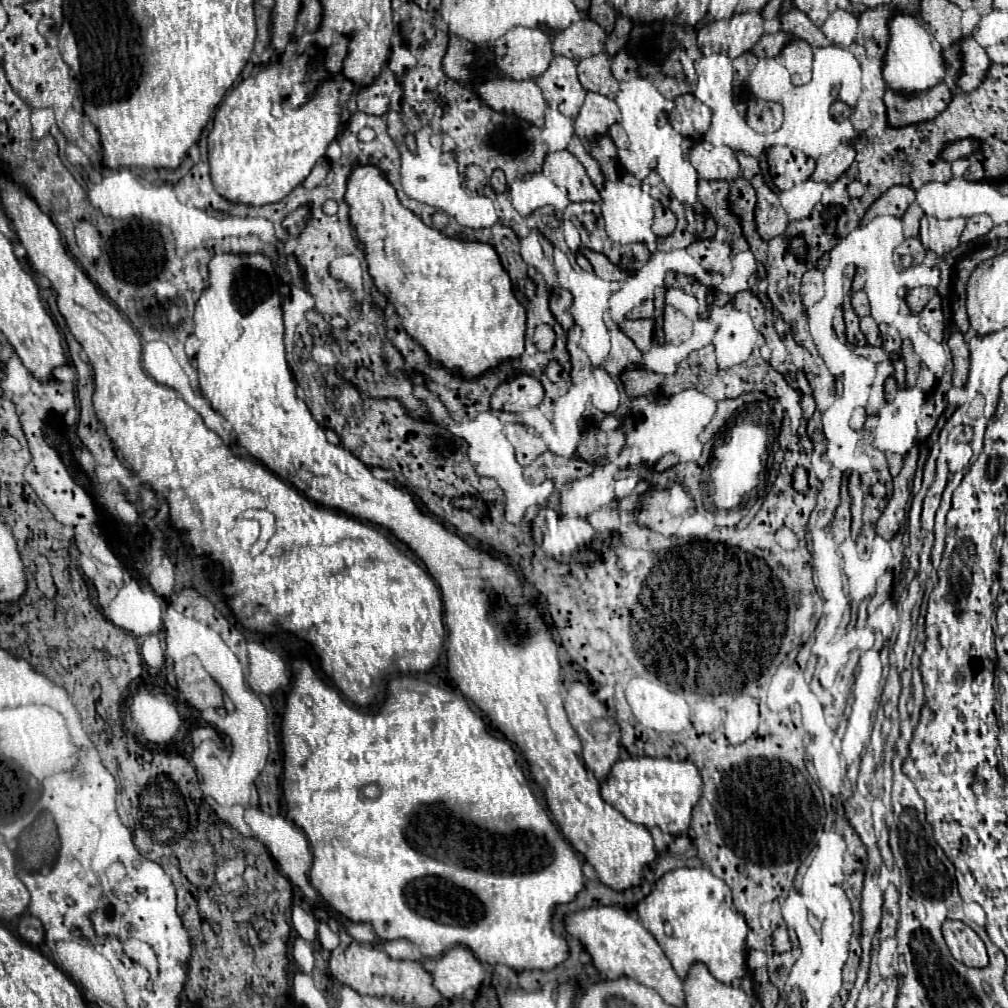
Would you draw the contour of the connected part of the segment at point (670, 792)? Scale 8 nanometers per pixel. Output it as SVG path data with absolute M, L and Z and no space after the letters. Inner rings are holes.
M627 757L619 759L609 777L601 783L603 799L623 813L625 819L647 829L659 827L665 833L679 835L691 827L691 813L703 793L703 779L699 769L687 761L669 761L655 757Z

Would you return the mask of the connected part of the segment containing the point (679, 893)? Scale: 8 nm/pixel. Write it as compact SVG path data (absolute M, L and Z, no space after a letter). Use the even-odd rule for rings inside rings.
M681 867L665 873L651 895L637 905L643 925L657 939L681 979L687 977L693 963L705 963L711 975L727 985L745 977L749 927L745 917L727 905L731 903L729 891L719 895L719 889L727 891L729 887L707 867Z

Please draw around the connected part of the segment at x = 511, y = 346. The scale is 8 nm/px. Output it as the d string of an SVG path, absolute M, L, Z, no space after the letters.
M355 165L351 169L351 175L347 179L347 193L345 193L345 203L349 205L349 219L351 219L351 225L353 225L353 231L355 231L355 239L363 245L363 251L365 251L365 261L367 261L367 269L369 269L369 275L373 277L379 293L383 293L387 297L387 301L395 307L397 315L401 317L401 325L403 329L407 331L407 335L411 339L415 339L415 343L419 343L419 347L427 349L429 357L439 361L447 371L451 371L453 375L459 375L463 379L477 379L481 377L483 373L487 373L489 369L501 365L503 361L507 359L517 359L523 351L525 351L525 329L527 329L527 309L525 305L517 299L515 295L515 289L513 289L513 283L511 283L511 277L509 273L505 271L497 251L493 249L493 245L489 243L481 243L481 241L461 241L461 239L453 239L453 237L447 237L443 235L439 229L433 229L429 225L425 225L413 211L409 211L407 207L403 207L397 199L397 193L393 189L393 185L383 177L383 173L375 167L375 165Z

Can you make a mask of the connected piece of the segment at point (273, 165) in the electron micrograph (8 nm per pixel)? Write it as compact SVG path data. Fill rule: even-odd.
M339 35L325 59L325 67L333 73L333 79L319 85L313 101L297 111L283 107L283 99L291 91L293 83L303 81L303 75L307 73L307 55L297 55L293 45L287 47L283 59L271 61L267 69L259 71L255 77L243 79L226 95L208 135L211 181L223 199L261 207L277 203L305 181L313 165L326 154L327 147L337 137L339 113L353 95L353 83L339 75L345 55L347 37ZM277 105L283 107L283 115L279 119L273 115L273 107Z

